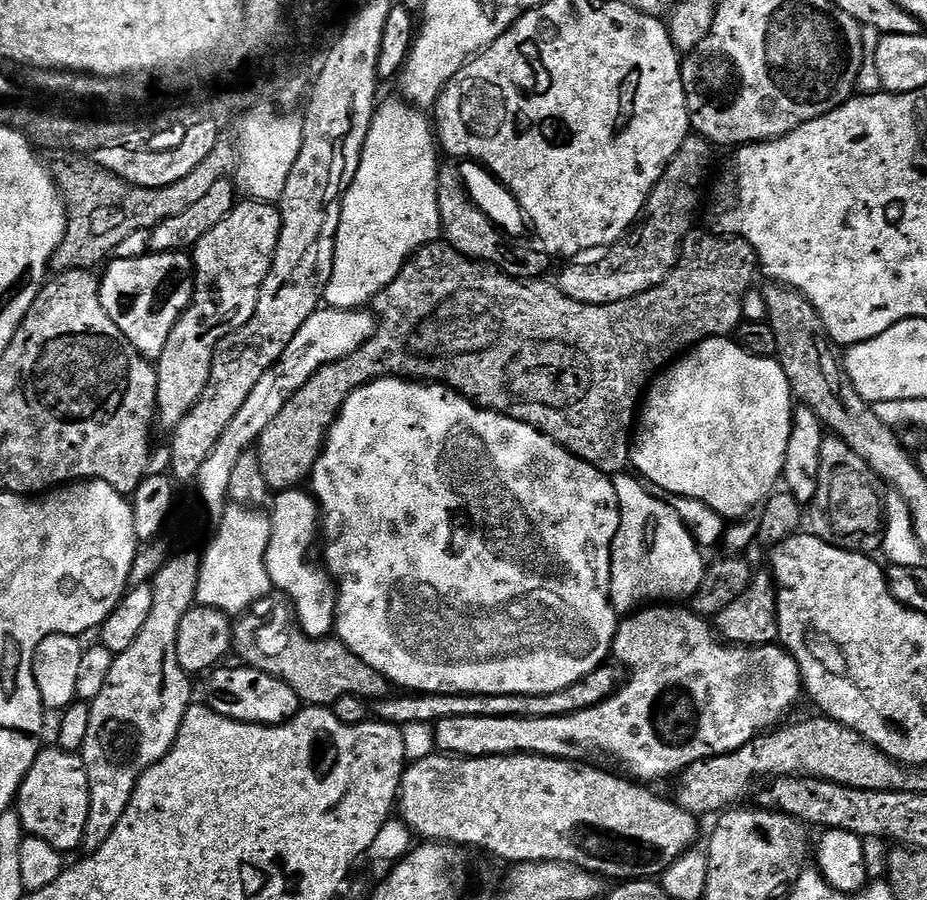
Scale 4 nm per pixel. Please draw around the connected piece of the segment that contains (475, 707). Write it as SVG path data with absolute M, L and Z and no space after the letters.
M608 667L595 668L593 672L586 674L586 678L578 678L578 682L574 682L574 686L566 686L566 690L558 690L541 696L470 696L460 693L454 695L444 693L398 694L400 696L396 698L387 696L381 700L373 701L370 710L377 721L392 724L399 728L413 722L434 724L437 720L452 717L522 718L523 720L558 718L559 716L578 714L582 710L590 710L616 693L617 688L622 683L621 669L619 667L616 667L618 669Z

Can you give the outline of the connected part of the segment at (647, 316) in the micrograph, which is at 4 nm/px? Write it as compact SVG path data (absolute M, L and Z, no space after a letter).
M693 230L684 239L684 246L680 250L680 258L676 261L676 267L656 288L646 290L634 298L626 298L622 302L613 304L583 304L574 302L574 298L566 298L562 290L555 284L547 284L547 279L538 280L515 280L495 268L492 264L482 264L479 260L472 260L468 256L458 254L446 242L428 244L425 248L419 248L408 261L402 266L398 278L390 282L388 288L382 289L370 301L371 311L376 321L376 333L372 339L367 340L356 352L351 352L346 358L342 358L333 364L323 364L321 368L282 406L282 414L266 426L266 430L260 436L254 451L260 458L262 478L268 483L273 493L284 492L288 489L295 489L303 485L311 477L312 467L320 457L324 447L326 433L331 428L336 415L340 413L340 407L346 402L346 398L354 389L372 380L380 380L384 376L399 376L413 382L435 382L447 384L455 392L471 400L479 408L485 408L488 412L499 412L501 416L512 416L518 422L529 424L542 433L549 436L556 444L561 444L567 452L573 452L579 460L584 460L590 466L594 466L599 472L605 474L620 474L630 464L630 433L634 428L634 417L638 412L638 401L645 395L650 381L661 370L667 369L681 354L693 349L702 340L708 340L712 336L728 336L735 333L743 323L741 298L753 287L754 270L757 271L758 261L752 247L744 240L737 237L725 237L720 234L713 234L711 231Z

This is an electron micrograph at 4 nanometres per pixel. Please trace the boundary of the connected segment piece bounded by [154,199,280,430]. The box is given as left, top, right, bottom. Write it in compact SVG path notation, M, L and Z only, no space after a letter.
M245 199L237 203L232 213L210 234L206 234L191 249L192 270L194 279L192 282L192 302L188 309L178 318L174 330L170 330L170 338L166 338L166 346L162 350L160 359L155 361L156 369L156 414L158 424L171 430L182 422L188 411L202 398L206 386L210 382L210 370L212 359L216 353L216 347L232 332L236 332L250 318L254 318L254 310L258 306L258 294L262 282L272 265L274 250L278 246L280 237L280 210L276 204L263 204L261 200Z

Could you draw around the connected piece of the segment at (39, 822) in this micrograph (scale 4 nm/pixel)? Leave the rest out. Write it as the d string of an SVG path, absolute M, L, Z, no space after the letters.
M57 746L37 751L36 761L24 775L16 793L14 811L28 836L50 842L62 854L69 854L84 844L86 818L90 814L90 782L84 769L83 755L64 752Z

